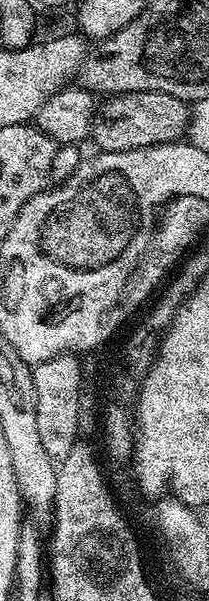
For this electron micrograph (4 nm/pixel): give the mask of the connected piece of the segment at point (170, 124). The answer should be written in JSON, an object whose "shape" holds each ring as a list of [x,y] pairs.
{"shape":[[[129,92],[112,94],[98,107],[91,123],[90,141],[95,141],[100,151],[125,152],[142,146],[156,146],[162,142],[180,141],[189,130],[189,106],[177,96],[165,92]]]}

